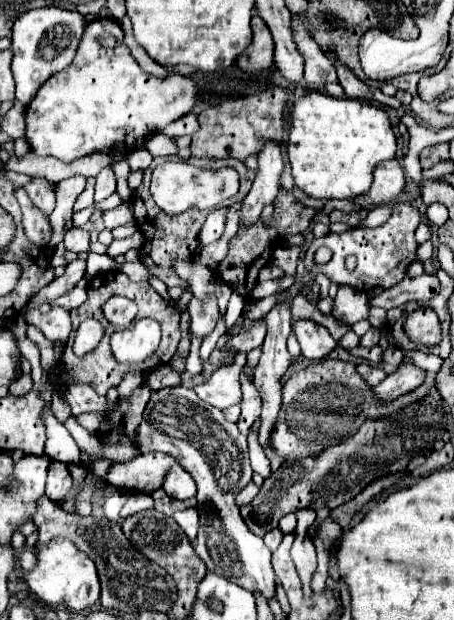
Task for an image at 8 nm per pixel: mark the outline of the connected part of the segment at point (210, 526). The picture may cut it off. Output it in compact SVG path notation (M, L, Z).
M185 386L155 390L143 412L143 420L137 428L139 450L165 452L177 458L177 462L197 482L197 510L199 510L199 534L193 542L195 552L205 562L207 572L229 578L245 590L261 590L269 600L275 594L275 572L271 568L271 550L263 538L255 536L239 514L235 496L251 480L251 466L247 454L247 438L239 432L237 424L225 420L223 412L203 402L195 390Z

